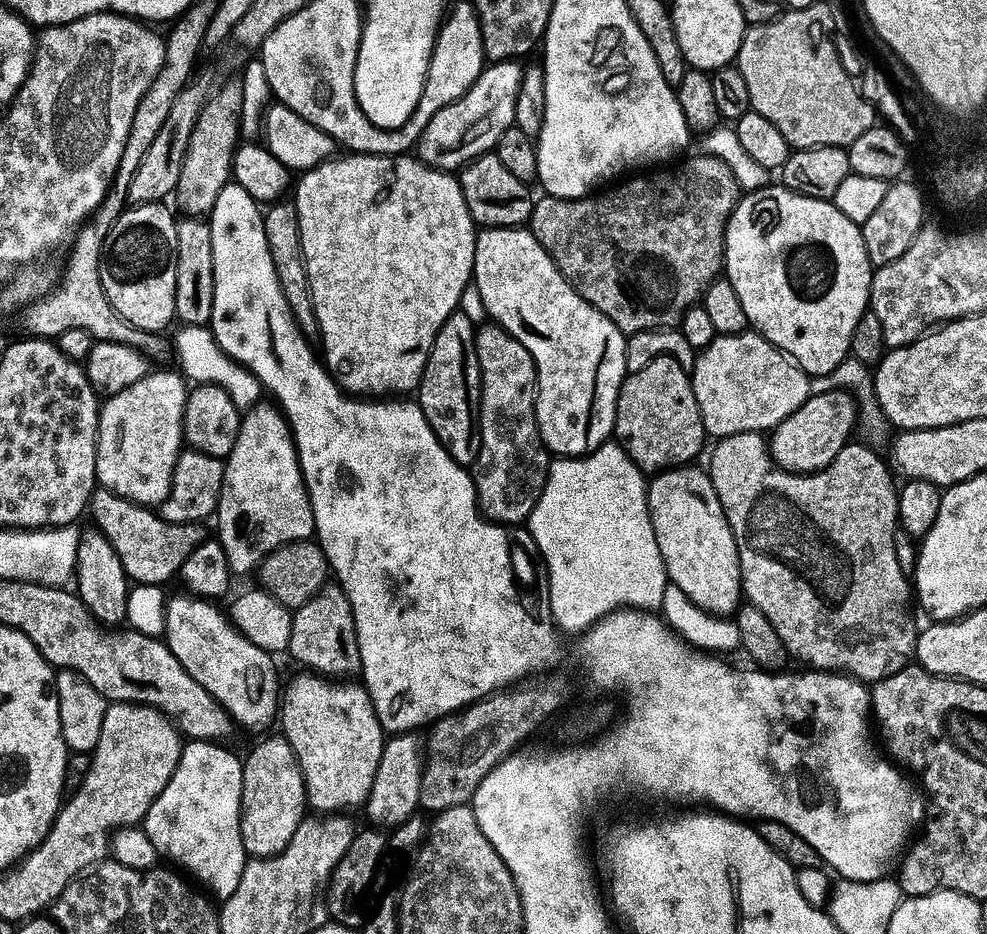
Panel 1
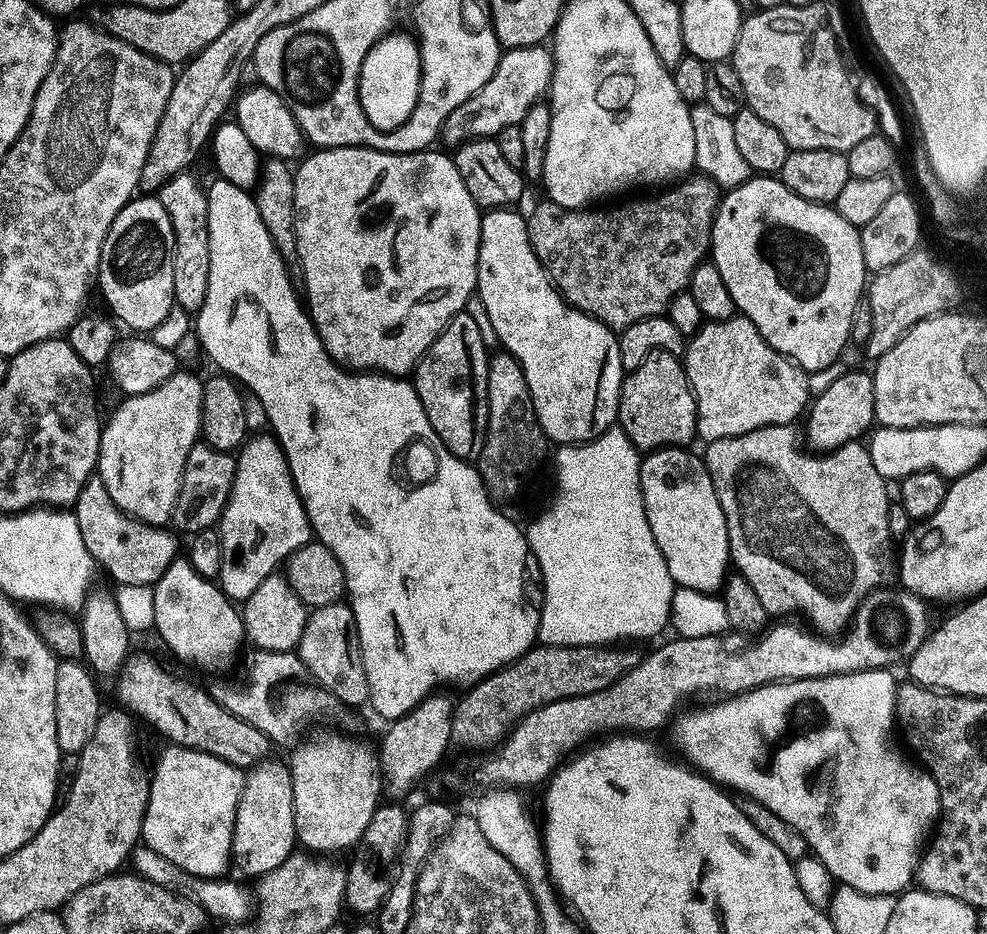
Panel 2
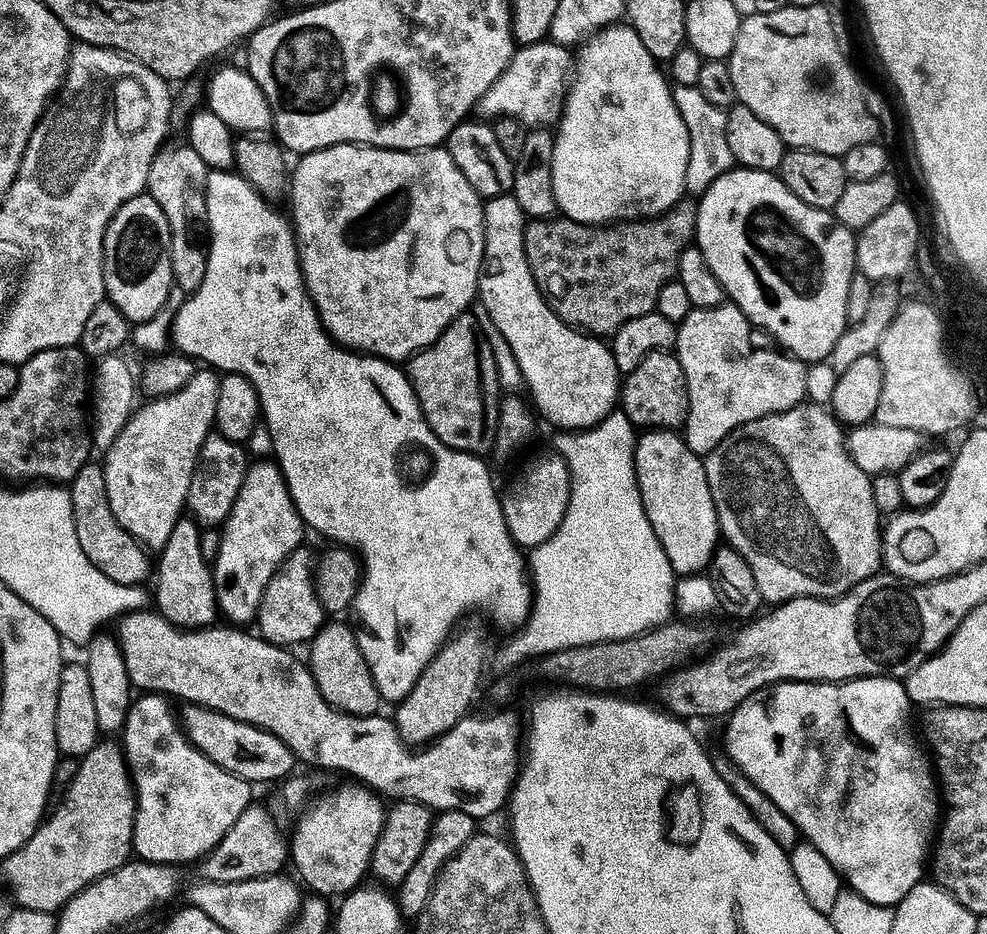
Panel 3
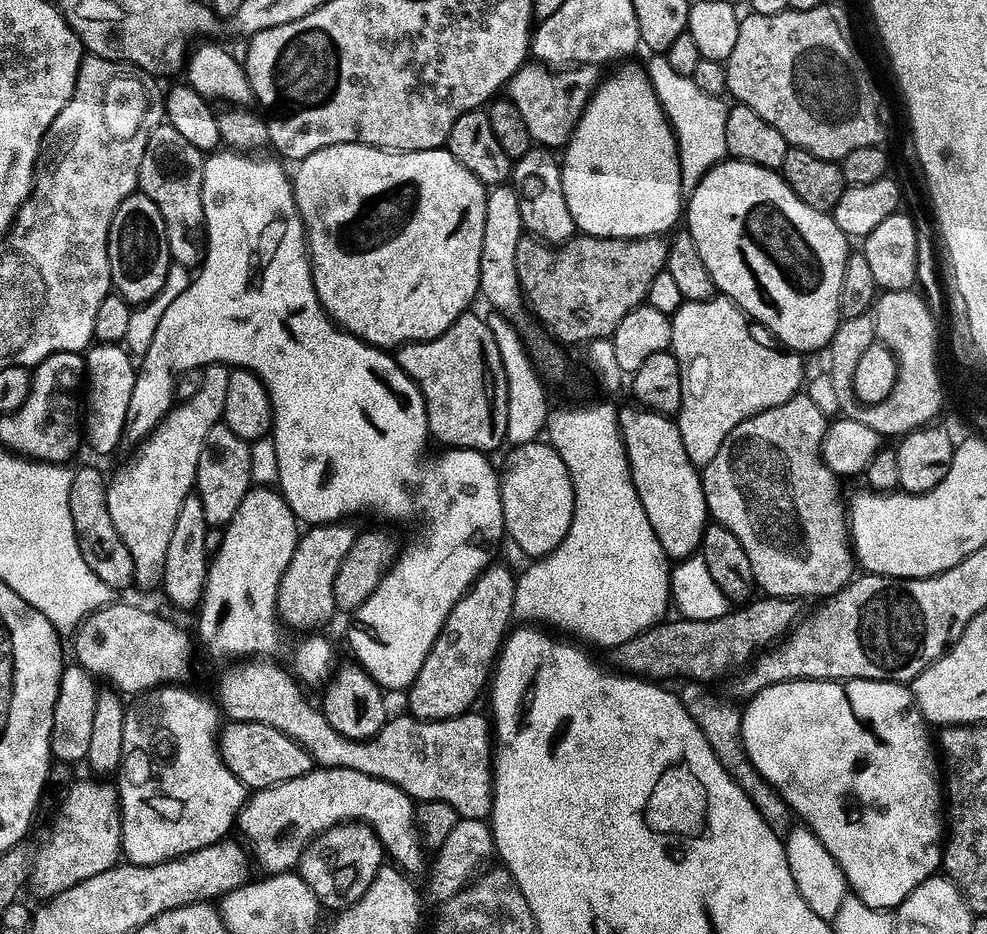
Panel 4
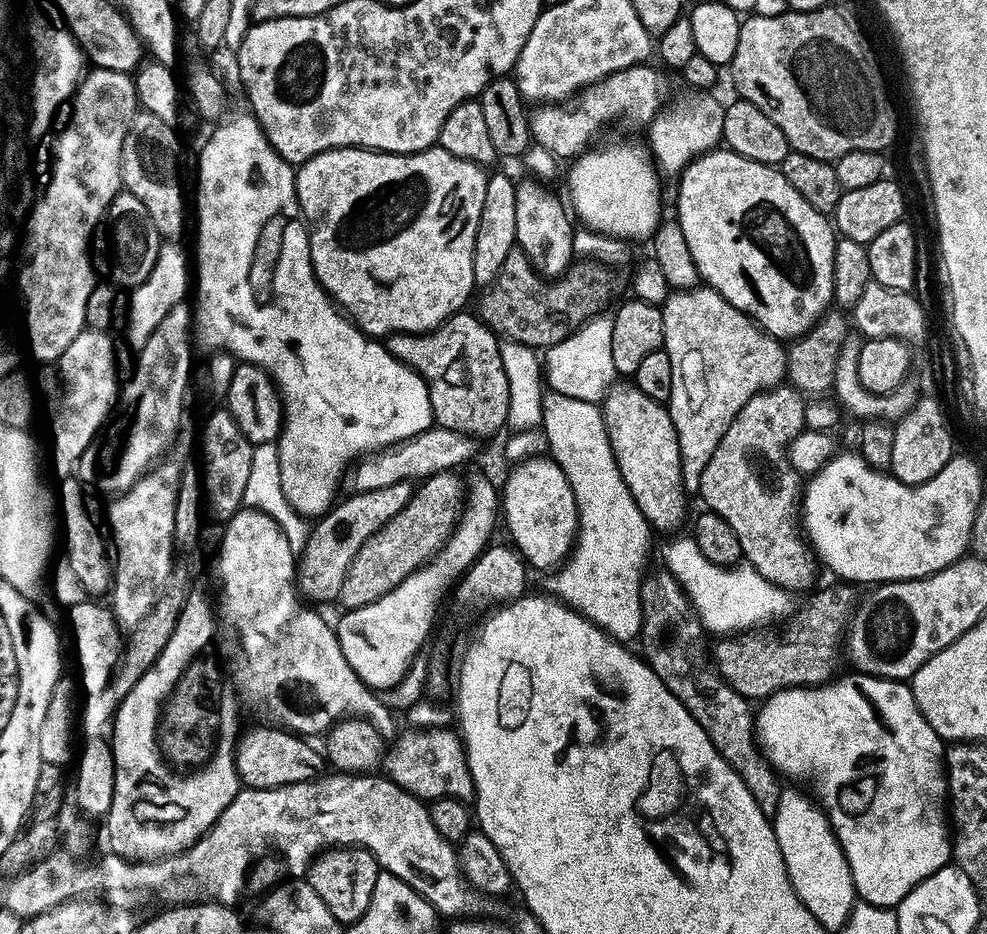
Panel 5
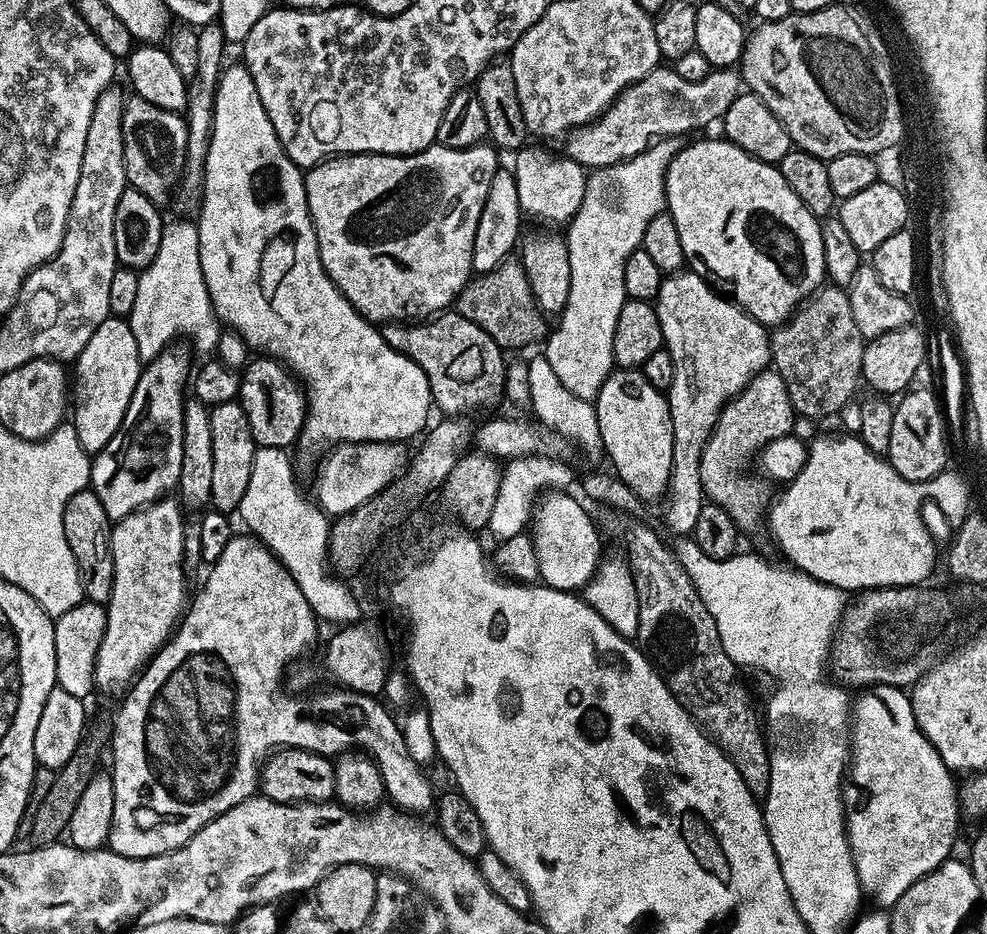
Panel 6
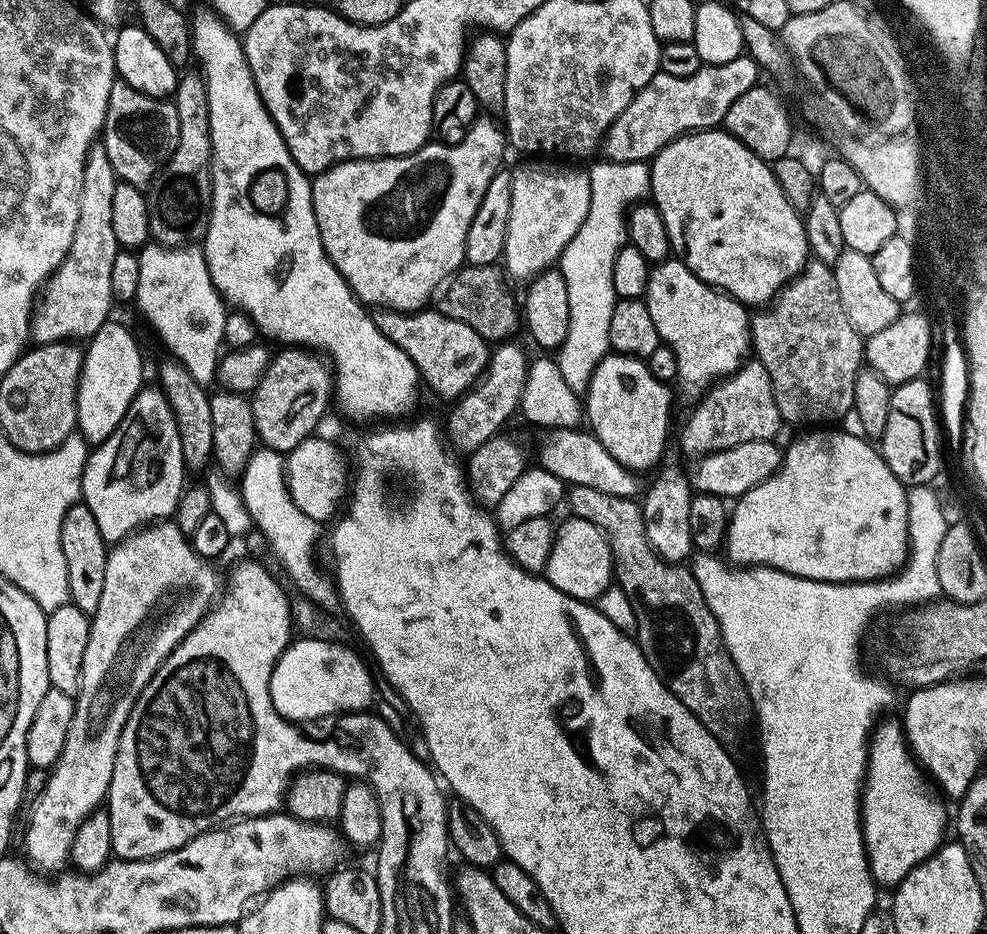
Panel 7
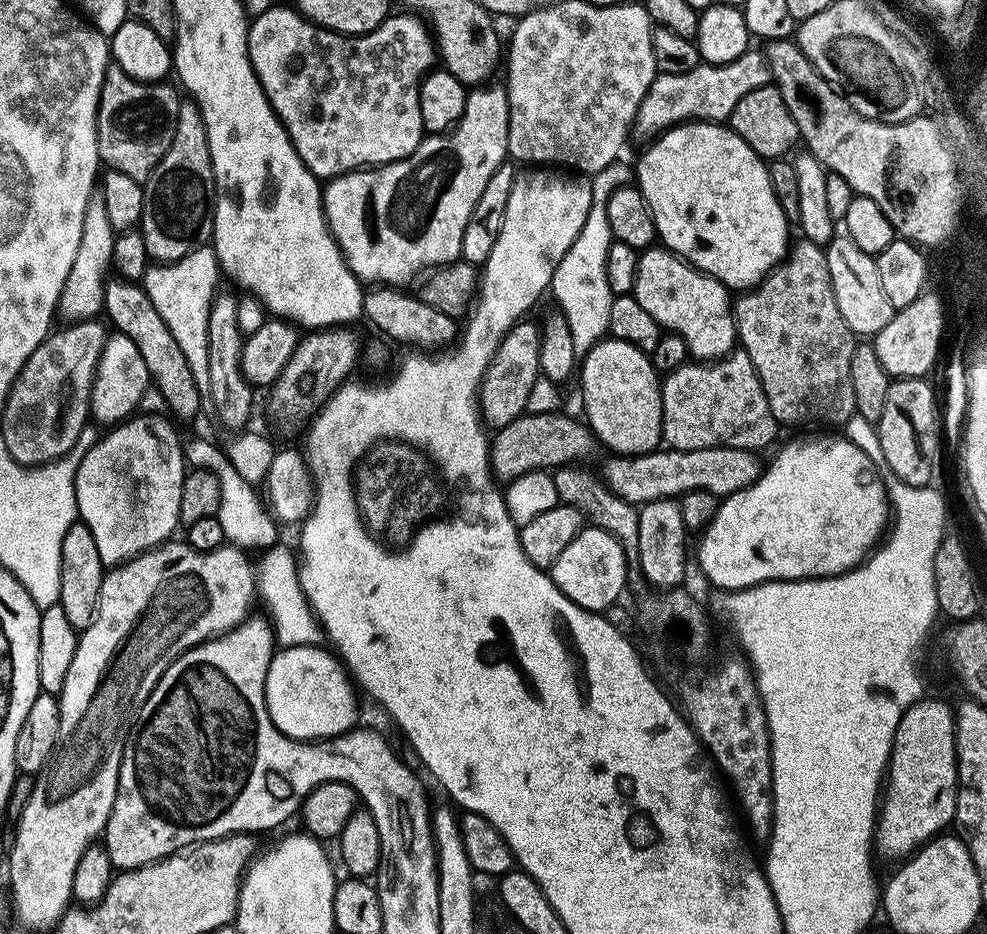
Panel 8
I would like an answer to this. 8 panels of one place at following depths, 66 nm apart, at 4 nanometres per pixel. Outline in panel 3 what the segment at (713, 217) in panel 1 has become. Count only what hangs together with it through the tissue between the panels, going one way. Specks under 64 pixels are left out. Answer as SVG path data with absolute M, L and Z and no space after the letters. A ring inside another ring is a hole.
M681 202L655 218L641 218L619 224L579 224L567 218L533 219L524 241L530 270L553 310L573 328L597 338L611 338L626 322L646 318L656 311L662 286L679 277L682 254L693 247L696 238L698 208L695 203Z

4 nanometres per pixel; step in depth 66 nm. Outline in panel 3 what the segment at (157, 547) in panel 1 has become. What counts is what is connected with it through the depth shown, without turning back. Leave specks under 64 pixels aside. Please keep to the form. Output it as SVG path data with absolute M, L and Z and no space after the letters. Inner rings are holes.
M95 462L85 464L83 470L73 478L70 491L74 526L78 530L78 542L82 542L82 550L86 558L90 558L92 565L102 570L102 574L106 574L110 582L118 582L122 586L131 588L147 585L148 575L150 577L153 575L154 564L152 560L148 561L149 553L144 545L139 544L129 532L123 530L116 530L112 536L116 519L110 510L110 498L106 494L103 467Z

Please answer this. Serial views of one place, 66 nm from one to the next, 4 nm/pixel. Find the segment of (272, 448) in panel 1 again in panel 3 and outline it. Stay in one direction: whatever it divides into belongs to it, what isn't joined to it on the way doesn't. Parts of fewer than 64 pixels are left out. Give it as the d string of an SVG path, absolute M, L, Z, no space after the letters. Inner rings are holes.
M253 463L246 482L242 482L242 492L238 494L238 502L234 502L228 523L223 525L220 553L214 561L219 611L228 615L233 625L248 626L244 624L251 620L253 623L259 617L266 586L270 586L276 571L305 543L304 532L304 519L290 498L279 464Z

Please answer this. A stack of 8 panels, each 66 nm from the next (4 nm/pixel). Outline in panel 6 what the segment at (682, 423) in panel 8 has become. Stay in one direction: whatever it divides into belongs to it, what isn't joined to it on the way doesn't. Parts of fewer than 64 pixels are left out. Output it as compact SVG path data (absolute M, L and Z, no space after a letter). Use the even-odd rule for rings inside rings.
M769 370L755 376L748 389L727 404L708 439L702 454L704 495L711 503L722 506L722 510L726 510L730 518L734 518L736 527L741 530L756 528L759 524L761 527L769 503L769 485L763 479L743 480L740 477L740 467L744 460L750 459L752 455L753 459L772 440L793 435L792 418L794 419L794 411L787 386L777 371Z

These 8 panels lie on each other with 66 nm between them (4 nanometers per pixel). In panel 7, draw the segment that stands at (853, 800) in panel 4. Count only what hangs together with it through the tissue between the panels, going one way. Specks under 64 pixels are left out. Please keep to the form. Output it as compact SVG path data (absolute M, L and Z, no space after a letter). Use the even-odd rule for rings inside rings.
M899 723L883 724L875 729L870 741L868 774L860 801L860 822L864 831L864 848L868 852L868 866L872 871L872 877L876 879L881 889L895 890L918 865L925 864L935 852L944 847L946 843L944 835L950 832L950 812L948 816L947 810L944 809L945 801L934 791L916 757L912 755L903 727Z

